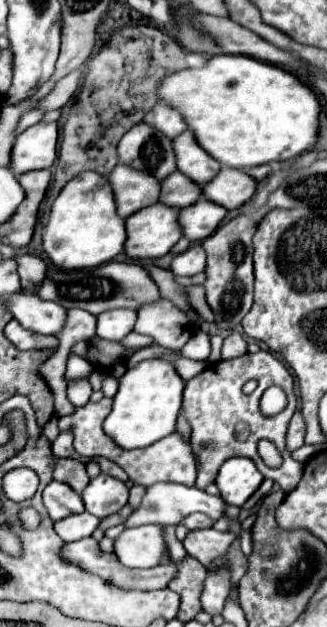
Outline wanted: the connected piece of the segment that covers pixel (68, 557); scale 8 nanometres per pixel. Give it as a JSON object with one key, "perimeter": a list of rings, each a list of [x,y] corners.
{"perimeter":[[[92,536],[88,538],[82,538],[82,540],[76,540],[76,542],[68,542],[60,548],[60,556],[64,562],[68,564],[74,564],[78,566],[80,570],[86,570],[90,574],[96,574],[98,578],[102,578],[106,584],[114,584],[118,588],[124,588],[124,590],[158,590],[158,588],[166,588],[168,582],[176,576],[176,564],[174,562],[168,562],[164,566],[156,566],[156,568],[150,568],[150,570],[132,570],[132,568],[126,568],[122,566],[122,562],[118,562],[116,554],[106,554],[100,550],[100,544],[98,540],[94,540]]]}

